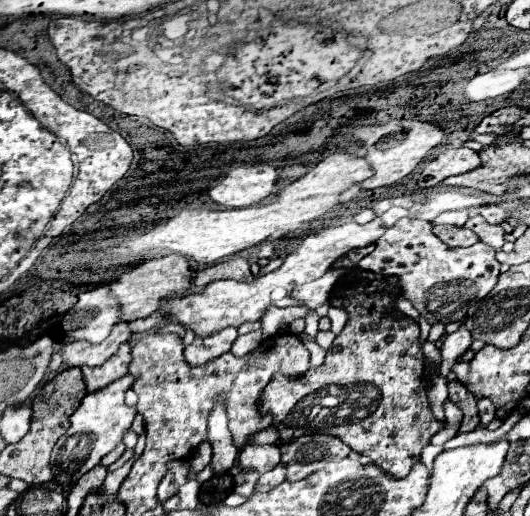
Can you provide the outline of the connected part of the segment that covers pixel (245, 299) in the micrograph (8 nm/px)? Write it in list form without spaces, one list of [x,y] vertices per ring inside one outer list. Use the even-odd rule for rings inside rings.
[[[445,191],[437,194],[431,200],[421,204],[421,206],[413,206],[409,208],[391,208],[387,210],[383,216],[377,216],[375,220],[367,222],[367,224],[357,224],[357,222],[345,222],[339,226],[327,226],[321,228],[309,236],[305,236],[301,240],[301,244],[297,246],[295,252],[291,252],[285,262],[281,264],[279,270],[269,272],[253,282],[235,282],[235,280],[217,280],[205,286],[205,290],[201,292],[185,292],[185,294],[177,294],[171,298],[165,298],[163,302],[163,310],[165,310],[165,318],[169,322],[177,322],[183,324],[185,328],[191,328],[199,338],[207,338],[213,336],[215,332],[227,328],[227,326],[241,326],[243,322],[255,322],[259,320],[265,310],[269,306],[297,306],[295,298],[291,296],[293,288],[305,282],[313,282],[319,276],[323,276],[323,272],[329,270],[329,266],[343,256],[345,252],[353,250],[353,248],[365,248],[369,244],[373,244],[387,228],[391,228],[399,218],[418,218],[426,221],[432,221],[440,212],[468,210],[470,208],[478,208],[484,204],[480,204],[480,197],[471,197],[457,191]]]

